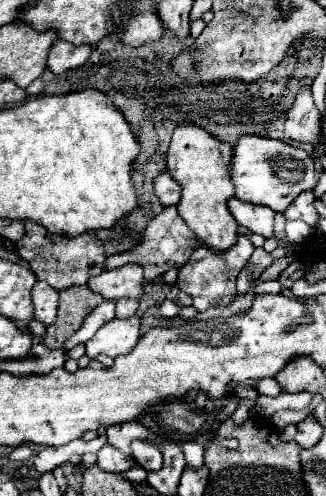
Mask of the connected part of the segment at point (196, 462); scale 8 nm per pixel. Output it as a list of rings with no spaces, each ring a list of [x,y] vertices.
[[[183,443],[183,455],[185,455],[185,461],[187,461],[187,467],[191,469],[201,469],[205,463],[203,463],[203,447],[199,443]]]

